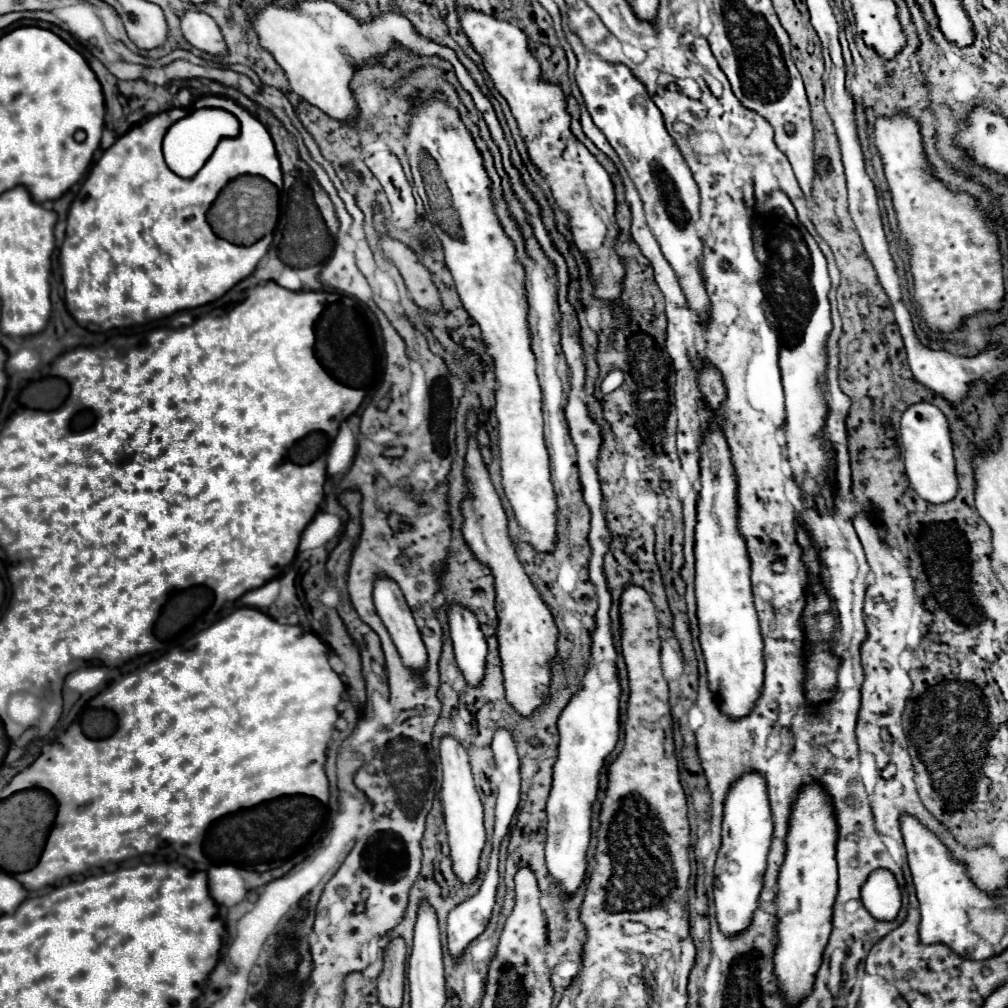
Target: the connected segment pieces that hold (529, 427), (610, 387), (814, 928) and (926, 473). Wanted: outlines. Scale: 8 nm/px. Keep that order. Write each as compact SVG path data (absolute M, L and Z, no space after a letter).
M428 96L422 106L410 120L410 132L406 142L406 154L412 166L412 176L416 190L424 202L426 216L432 222L436 236L444 246L446 266L452 272L456 290L462 306L468 316L480 328L480 340L494 362L496 376L496 418L498 418L498 436L500 436L500 458L502 458L502 486L504 494L510 500L510 506L516 514L518 524L530 534L530 544L540 552L550 552L556 544L556 496L550 482L550 462L548 450L542 438L542 394L536 378L536 362L530 350L530 332L526 324L526 290L524 290L524 268L514 256L514 244L504 234L494 210L492 198L488 192L488 178L482 166L482 156L476 150L468 130L458 118L458 112L450 108L442 98Z
M612 370L612 372L608 372L608 376L602 380L600 390L602 390L602 394L610 394L610 392L614 392L616 388L620 388L622 382L624 382L624 374Z
M804 786L794 802L790 832L786 836L786 858L778 876L778 946L774 966L780 994L788 1004L808 996L814 974L822 962L822 950L832 930L832 904L838 892L836 874L836 820L828 794L818 786Z
M926 402L914 404L902 416L900 424L900 438L904 446L904 464L906 474L910 478L910 486L916 494L932 504L942 504L954 498L956 494L956 476L954 476L954 456L952 456L952 442L950 430L946 428L946 418L936 406L928 406Z

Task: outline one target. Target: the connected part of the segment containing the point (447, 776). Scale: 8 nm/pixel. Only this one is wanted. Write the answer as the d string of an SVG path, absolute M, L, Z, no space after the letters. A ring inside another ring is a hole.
M442 736L440 740L440 760L442 760L442 790L440 790L440 802L444 808L444 820L448 830L448 842L450 842L450 856L456 876L462 882L472 882L478 874L478 858L486 842L484 834L484 820L482 820L482 802L478 798L470 760L466 748L456 740L454 736Z

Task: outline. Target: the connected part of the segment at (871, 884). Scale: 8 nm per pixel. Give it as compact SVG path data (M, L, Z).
M876 870L862 886L862 902L878 920L894 920L900 910L900 890L888 870Z

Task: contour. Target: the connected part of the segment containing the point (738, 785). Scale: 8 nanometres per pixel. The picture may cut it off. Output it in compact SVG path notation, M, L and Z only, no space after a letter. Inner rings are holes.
M746 772L740 780L734 780L728 788L724 802L722 822L722 848L718 852L714 868L714 900L716 916L722 932L736 934L744 930L754 910L758 908L758 896L762 890L762 878L766 870L766 856L772 840L772 814L768 804L768 786L762 772Z

